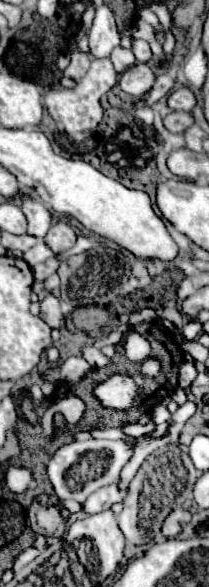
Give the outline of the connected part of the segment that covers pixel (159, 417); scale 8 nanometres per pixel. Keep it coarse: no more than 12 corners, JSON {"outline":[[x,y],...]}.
{"outline":[[163,403],[155,407],[155,419],[159,425],[153,435],[165,433],[167,423],[171,421],[171,413]]}

